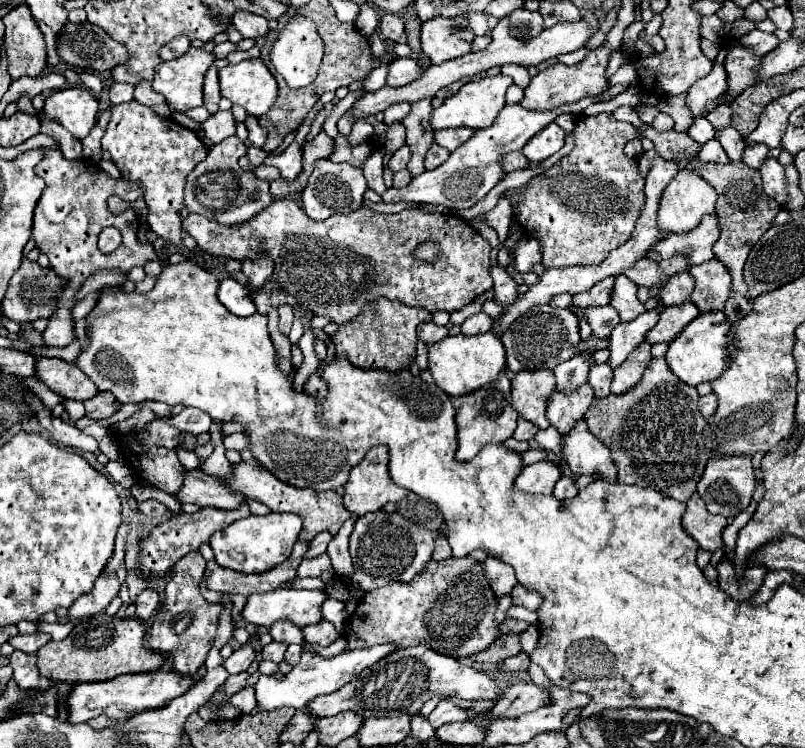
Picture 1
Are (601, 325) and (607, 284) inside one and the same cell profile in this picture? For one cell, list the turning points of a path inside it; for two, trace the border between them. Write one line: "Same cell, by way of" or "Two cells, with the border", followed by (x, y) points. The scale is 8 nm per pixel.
Two cells, with the border (573, 305), (587, 308), (605, 306), (610, 304)

